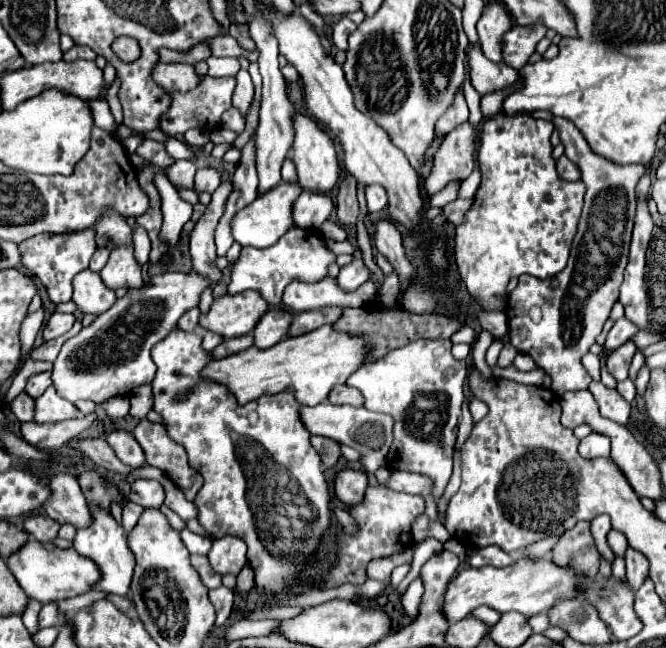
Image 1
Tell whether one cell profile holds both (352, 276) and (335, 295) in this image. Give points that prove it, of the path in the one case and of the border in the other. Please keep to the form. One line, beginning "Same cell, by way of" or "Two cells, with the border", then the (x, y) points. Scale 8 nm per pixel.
Two cells, with the border (336, 279), (341, 289), (348, 292), (358, 289), (361, 285), (371, 280)

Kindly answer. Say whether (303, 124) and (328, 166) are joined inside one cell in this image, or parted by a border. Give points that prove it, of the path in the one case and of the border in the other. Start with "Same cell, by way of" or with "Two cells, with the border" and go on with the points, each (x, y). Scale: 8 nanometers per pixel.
Same cell, by way of (333, 162)

